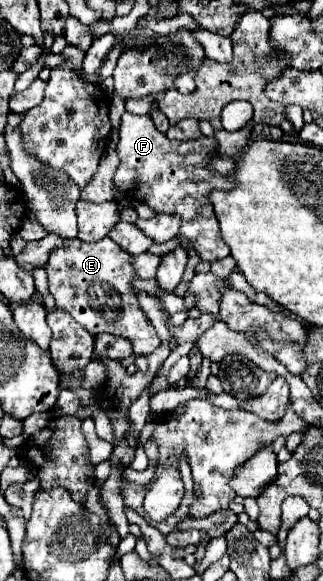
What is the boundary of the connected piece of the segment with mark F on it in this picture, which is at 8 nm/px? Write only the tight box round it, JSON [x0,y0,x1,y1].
[114,113,236,261]

